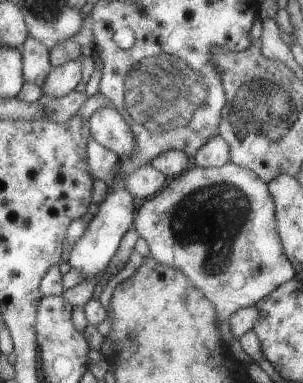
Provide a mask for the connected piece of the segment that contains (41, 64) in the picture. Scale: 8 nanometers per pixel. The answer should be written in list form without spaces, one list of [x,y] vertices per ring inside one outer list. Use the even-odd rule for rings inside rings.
[[[27,36],[26,40],[22,42],[20,54],[24,82],[38,87],[42,86],[46,74],[53,68],[49,61],[49,50],[46,48],[46,44]]]

